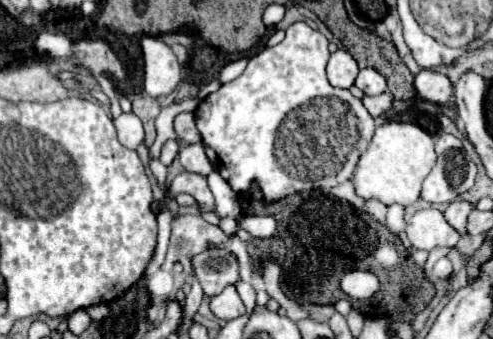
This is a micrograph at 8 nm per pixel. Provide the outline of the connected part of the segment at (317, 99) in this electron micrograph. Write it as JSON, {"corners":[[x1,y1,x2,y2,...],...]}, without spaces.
{"corners":[[295,22,287,28,283,42,279,42,277,46,267,46,265,50,255,54,249,60,247,70,239,78,223,84,215,94,207,96,199,104,195,118,197,128,203,136,205,154,235,192,245,192,255,180,263,192,263,204,271,206,277,200,304,193,305,190,321,189,324,194,329,194,332,188,347,182,353,176,361,152,367,150,373,138,375,122,359,98,355,98,349,90,333,88,329,84,325,76,325,64,329,60,327,44,327,38,319,30,313,30,307,22]]}

